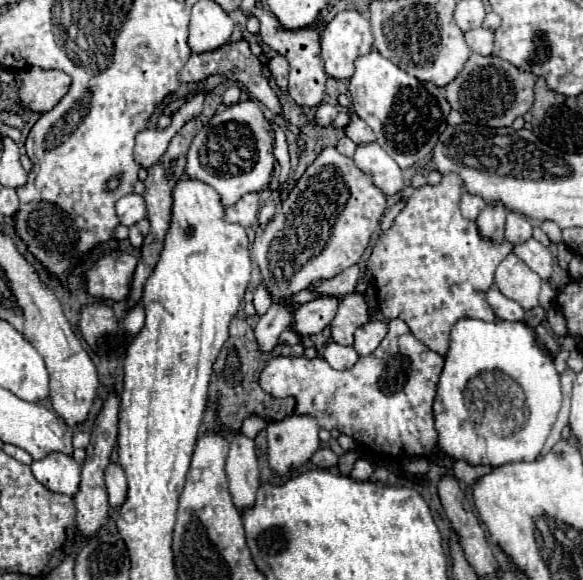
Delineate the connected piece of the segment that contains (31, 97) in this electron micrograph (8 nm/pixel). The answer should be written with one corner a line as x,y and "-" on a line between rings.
28,68
18,72
16,88
28,110
42,114
52,110
68,92
70,76
62,70

